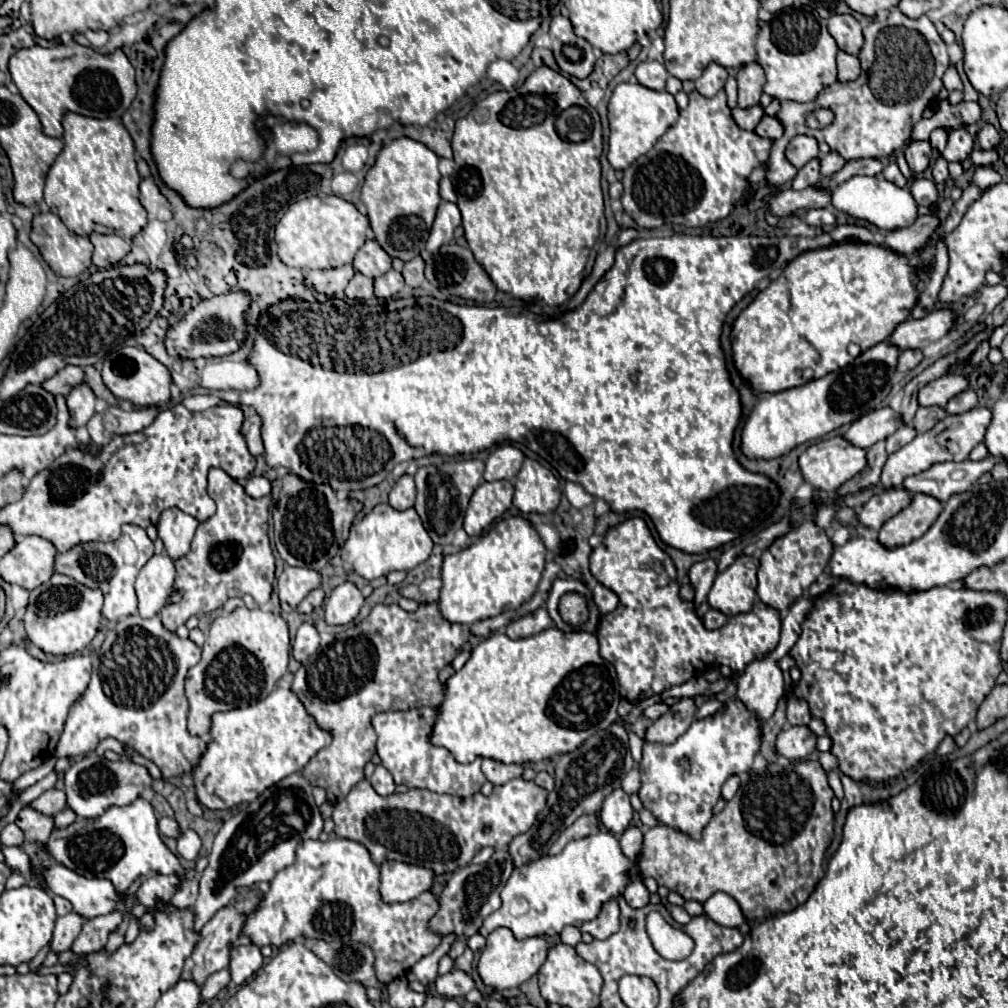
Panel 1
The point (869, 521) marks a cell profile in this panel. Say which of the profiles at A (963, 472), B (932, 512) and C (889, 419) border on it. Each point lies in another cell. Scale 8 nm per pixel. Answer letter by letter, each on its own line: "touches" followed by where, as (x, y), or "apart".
A: touches (906, 490)
B: touches (895, 514)
C: apart

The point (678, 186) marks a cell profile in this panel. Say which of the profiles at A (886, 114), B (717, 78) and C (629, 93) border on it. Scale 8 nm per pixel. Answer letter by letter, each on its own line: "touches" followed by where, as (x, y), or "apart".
A: touches (770, 151)
B: touches (705, 96)
C: touches (655, 142)

